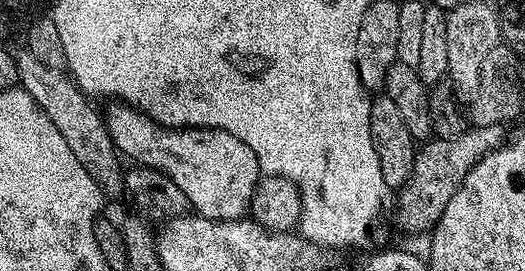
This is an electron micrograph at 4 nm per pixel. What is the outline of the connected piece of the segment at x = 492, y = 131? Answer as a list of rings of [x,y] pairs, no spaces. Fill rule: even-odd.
[[[485,125],[484,127],[472,126],[452,139],[432,138],[424,142],[416,150],[413,173],[404,187],[398,188],[399,208],[395,211],[395,219],[403,231],[415,231],[411,233],[430,232],[445,213],[445,205],[453,201],[453,193],[465,181],[467,174],[490,151],[496,151],[505,142],[504,125]]]

